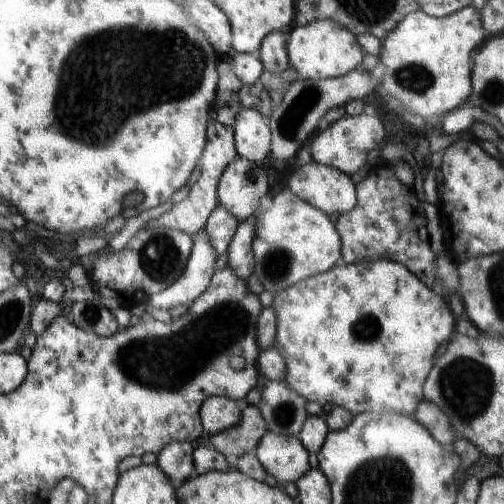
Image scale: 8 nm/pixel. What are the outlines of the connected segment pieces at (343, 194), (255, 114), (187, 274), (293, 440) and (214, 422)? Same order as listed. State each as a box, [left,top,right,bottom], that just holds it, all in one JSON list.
[[288,160,357,219],[234,109,271,164],[142,230,218,314],[254,431,311,486],[198,397,242,435]]

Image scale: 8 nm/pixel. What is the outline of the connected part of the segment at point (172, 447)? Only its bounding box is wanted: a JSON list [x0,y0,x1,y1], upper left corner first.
[156,442,196,489]

